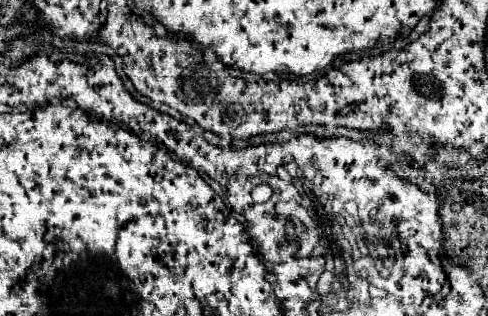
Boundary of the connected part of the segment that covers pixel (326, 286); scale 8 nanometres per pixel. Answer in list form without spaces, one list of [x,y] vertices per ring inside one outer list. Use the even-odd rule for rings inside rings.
[[[322,267],[322,273],[318,280],[318,293],[325,294],[326,290],[332,290],[335,276],[331,271]]]

